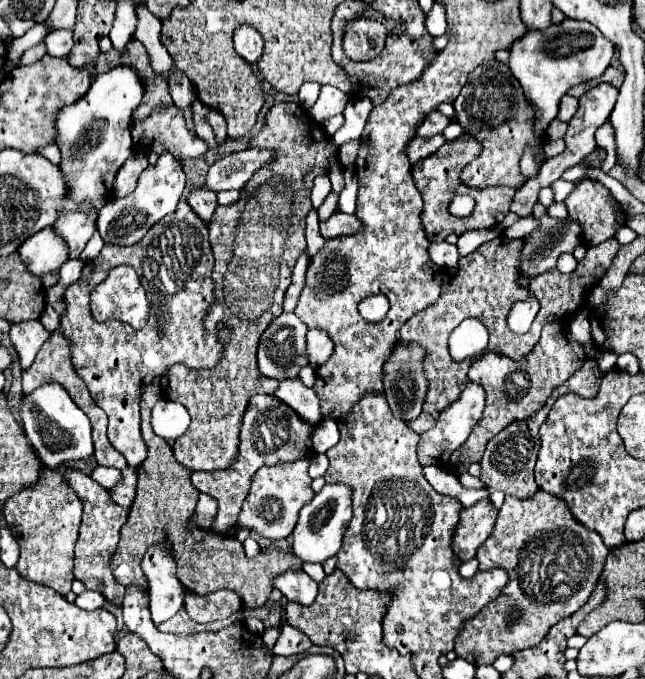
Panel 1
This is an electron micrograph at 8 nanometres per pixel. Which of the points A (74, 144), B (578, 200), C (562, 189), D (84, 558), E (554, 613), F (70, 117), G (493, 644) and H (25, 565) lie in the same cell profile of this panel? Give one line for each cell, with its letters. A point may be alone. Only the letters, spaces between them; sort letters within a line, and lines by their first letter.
A F
B
C
D
E G
H

